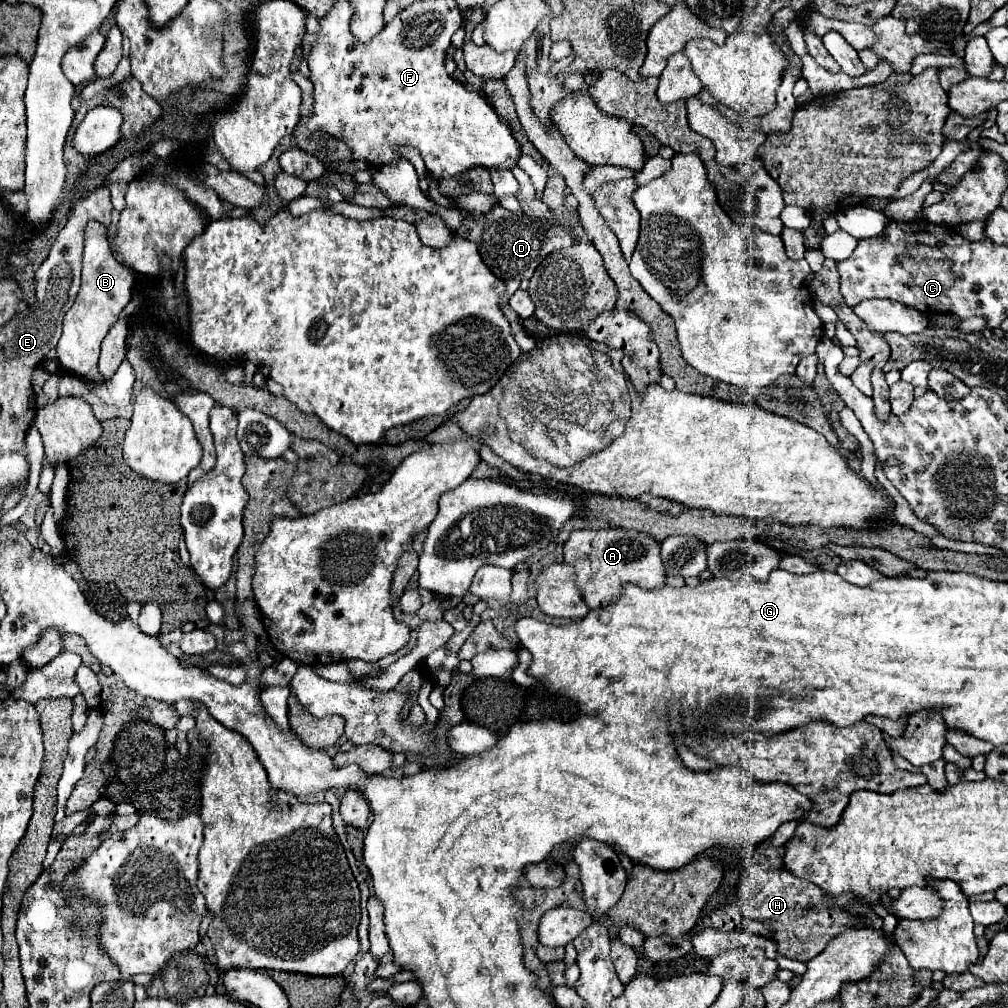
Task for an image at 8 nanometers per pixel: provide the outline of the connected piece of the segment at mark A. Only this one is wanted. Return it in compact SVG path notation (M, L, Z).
M575 530L563 546L563 558L575 570L575 582L589 608L605 606L619 598L621 584L631 582L653 590L665 584L665 570L659 556L659 542L635 530Z

